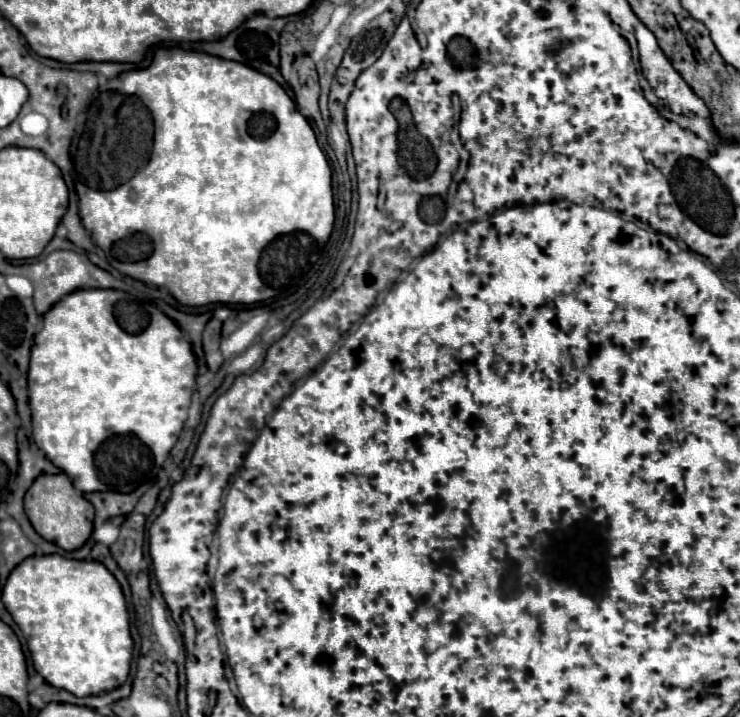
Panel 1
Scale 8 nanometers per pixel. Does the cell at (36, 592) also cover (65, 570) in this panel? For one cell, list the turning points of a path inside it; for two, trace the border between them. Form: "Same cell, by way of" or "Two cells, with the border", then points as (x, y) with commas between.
Same cell, by way of (46, 578)

